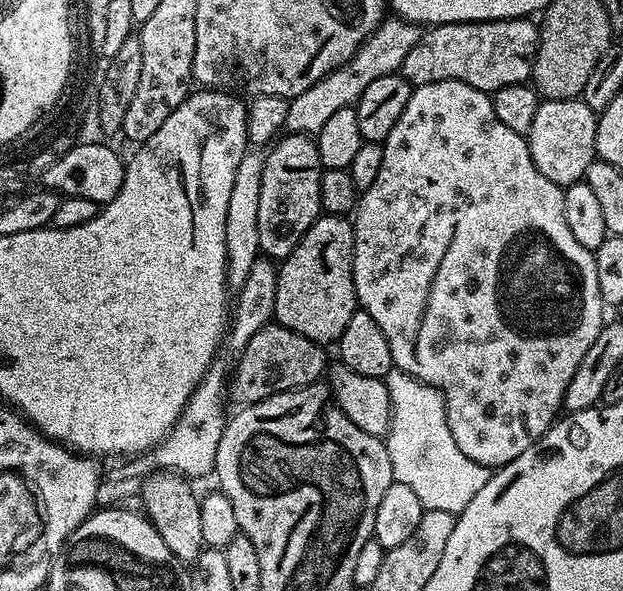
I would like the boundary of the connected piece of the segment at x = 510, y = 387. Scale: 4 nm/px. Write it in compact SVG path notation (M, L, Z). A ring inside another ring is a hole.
M450 80L449 82L433 82L412 87L409 102L405 102L405 110L401 110L401 118L397 118L397 126L389 130L389 138L381 141L383 157L381 171L373 186L362 189L358 205L353 213L355 245L353 246L353 286L358 307L381 326L385 334L385 342L389 342L391 363L398 371L416 376L421 382L437 388L447 407L449 430L453 433L453 442L465 453L465 458L473 458L488 470L503 468L513 458L525 454L529 446L533 446L551 425L555 423L563 408L565 390L569 390L569 381L577 374L577 366L581 366L581 358L585 358L585 350L597 342L597 334L601 334L605 323L603 311L605 305L601 298L601 289L597 286L597 266L595 253L592 249L581 246L577 238L573 238L569 230L569 222L565 222L565 198L563 188L549 182L531 157L531 147L527 144L524 133L509 130L501 118L493 110L493 102L488 93L477 90L473 86L465 86L465 82ZM419 256L439 256L435 262L435 270L427 284L427 292L423 298L419 324L415 336L411 336L409 328L409 306L413 298L405 298L413 290L413 272L417 264L419 272Z

